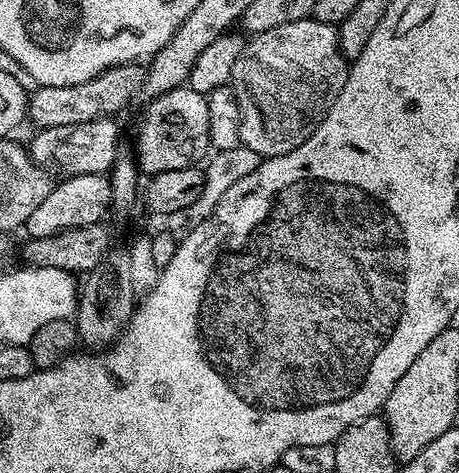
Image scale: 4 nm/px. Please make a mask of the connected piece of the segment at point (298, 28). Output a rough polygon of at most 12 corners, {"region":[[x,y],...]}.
{"region":[[313,17],[259,31],[232,69],[262,115],[240,144],[271,159],[318,128],[348,60]]}

